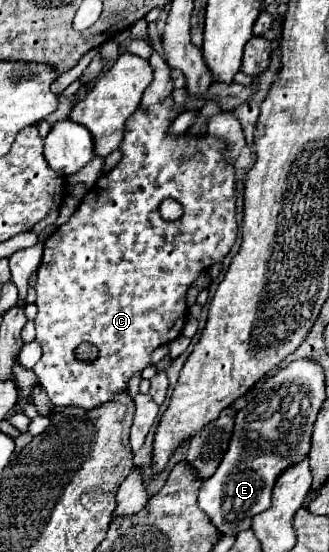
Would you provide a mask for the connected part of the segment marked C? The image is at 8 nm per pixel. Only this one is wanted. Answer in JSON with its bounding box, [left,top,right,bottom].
[33,103,237,409]

